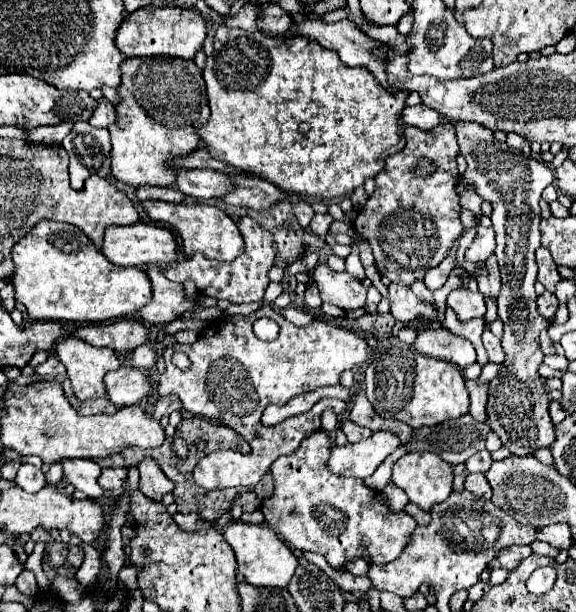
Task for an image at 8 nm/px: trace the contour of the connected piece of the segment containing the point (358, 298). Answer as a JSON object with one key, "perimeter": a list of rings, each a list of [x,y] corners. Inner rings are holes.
{"perimeter":[[[318,264],[312,272],[320,296],[342,310],[358,310],[366,304],[366,288],[348,272],[334,272],[328,264]]]}

